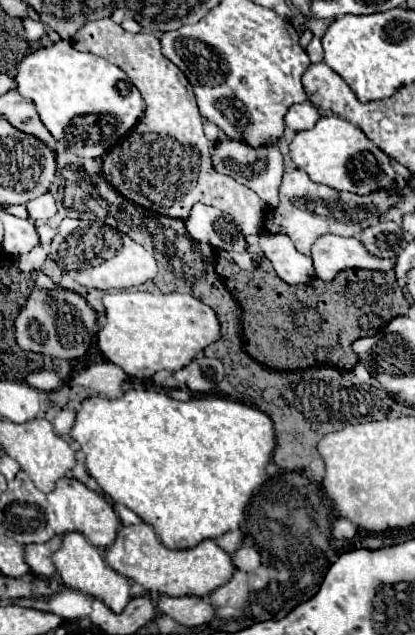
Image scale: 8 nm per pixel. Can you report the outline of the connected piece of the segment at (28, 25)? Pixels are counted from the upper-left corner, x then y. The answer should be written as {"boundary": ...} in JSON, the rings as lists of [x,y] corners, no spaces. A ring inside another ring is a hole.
{"boundary":[[[29,16],[23,20],[23,26],[25,26],[25,40],[27,40],[27,42],[35,42],[35,40],[39,40],[39,38],[45,34],[43,24],[31,20]]]}

